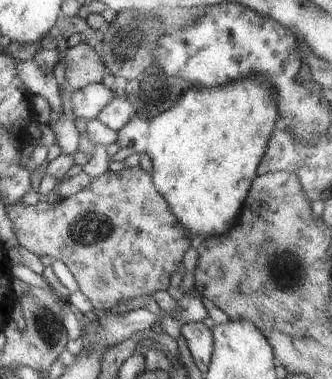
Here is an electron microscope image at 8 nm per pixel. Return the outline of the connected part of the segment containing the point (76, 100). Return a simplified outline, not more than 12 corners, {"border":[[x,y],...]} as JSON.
{"border":[[102,82],[72,91],[76,120],[93,120],[120,95]]}

